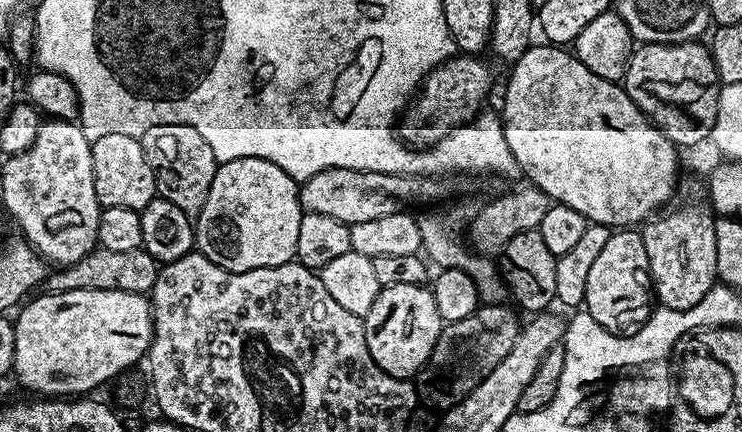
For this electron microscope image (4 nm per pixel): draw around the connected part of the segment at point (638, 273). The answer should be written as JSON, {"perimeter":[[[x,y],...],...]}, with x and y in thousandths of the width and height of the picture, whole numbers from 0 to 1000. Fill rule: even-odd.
{"perimeter":[[[857,532],[826,535],[817,569],[811,569],[811,588],[806,588],[801,616],[795,623],[795,644],[790,644],[786,711],[801,736],[801,745],[806,745],[819,769],[826,769],[830,778],[852,778],[879,729],[881,713],[873,701],[880,701],[880,694],[867,544]]]}

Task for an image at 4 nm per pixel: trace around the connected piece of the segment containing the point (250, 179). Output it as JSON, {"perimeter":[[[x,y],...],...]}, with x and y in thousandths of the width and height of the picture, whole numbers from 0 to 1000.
{"perimeter":[[[321,366],[315,375],[296,380],[288,403],[288,412],[282,424],[278,468],[270,481],[270,498],[263,502],[261,509],[261,574],[263,581],[271,583],[283,606],[299,616],[299,625],[305,625],[306,630],[336,630],[344,620],[368,620],[369,616],[392,611],[399,602],[406,498],[404,438],[400,419],[394,417],[391,403],[385,403],[385,394],[380,394],[380,384],[375,384],[369,375],[354,370],[353,366]]]}

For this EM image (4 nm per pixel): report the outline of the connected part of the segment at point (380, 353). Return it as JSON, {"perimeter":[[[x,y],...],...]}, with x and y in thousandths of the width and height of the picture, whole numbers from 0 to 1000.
{"perimeter":[[[524,657],[513,664],[504,708],[488,734],[493,801],[504,838],[534,880],[559,873],[559,861],[582,831],[596,766],[590,708],[585,708],[581,664],[571,657]]]}

